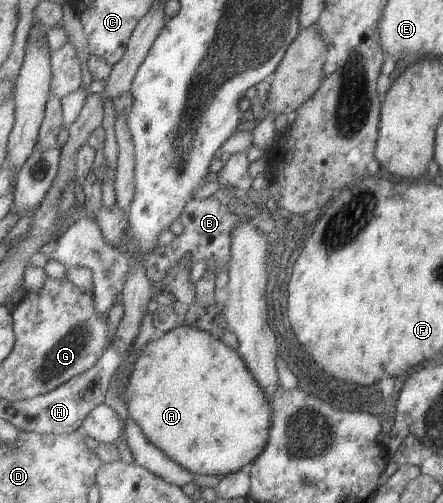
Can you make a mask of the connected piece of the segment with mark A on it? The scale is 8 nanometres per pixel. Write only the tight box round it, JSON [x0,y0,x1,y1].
[124,320,273,476]

